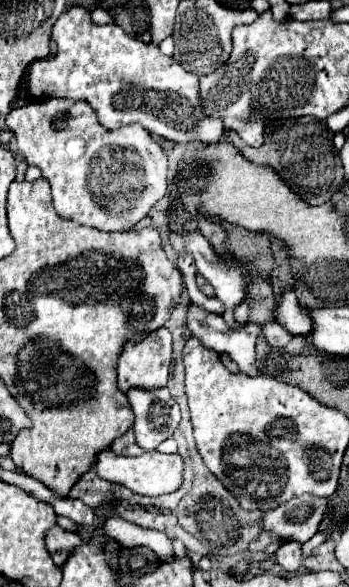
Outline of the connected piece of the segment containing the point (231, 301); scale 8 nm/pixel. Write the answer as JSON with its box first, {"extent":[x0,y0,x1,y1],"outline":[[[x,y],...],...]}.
{"extent":[168,231,248,329],"outline":[[[190,231],[190,233],[168,233],[168,241],[174,245],[176,251],[188,251],[194,261],[196,261],[196,267],[198,267],[198,273],[214,287],[216,291],[216,299],[224,305],[224,311],[222,311],[222,319],[226,321],[226,325],[232,329],[236,327],[236,319],[234,319],[234,307],[244,299],[244,287],[248,283],[248,279],[244,277],[242,269],[236,265],[236,267],[228,267],[224,261],[218,259],[216,251],[212,249],[212,245],[204,239],[204,235],[200,231]]]}

